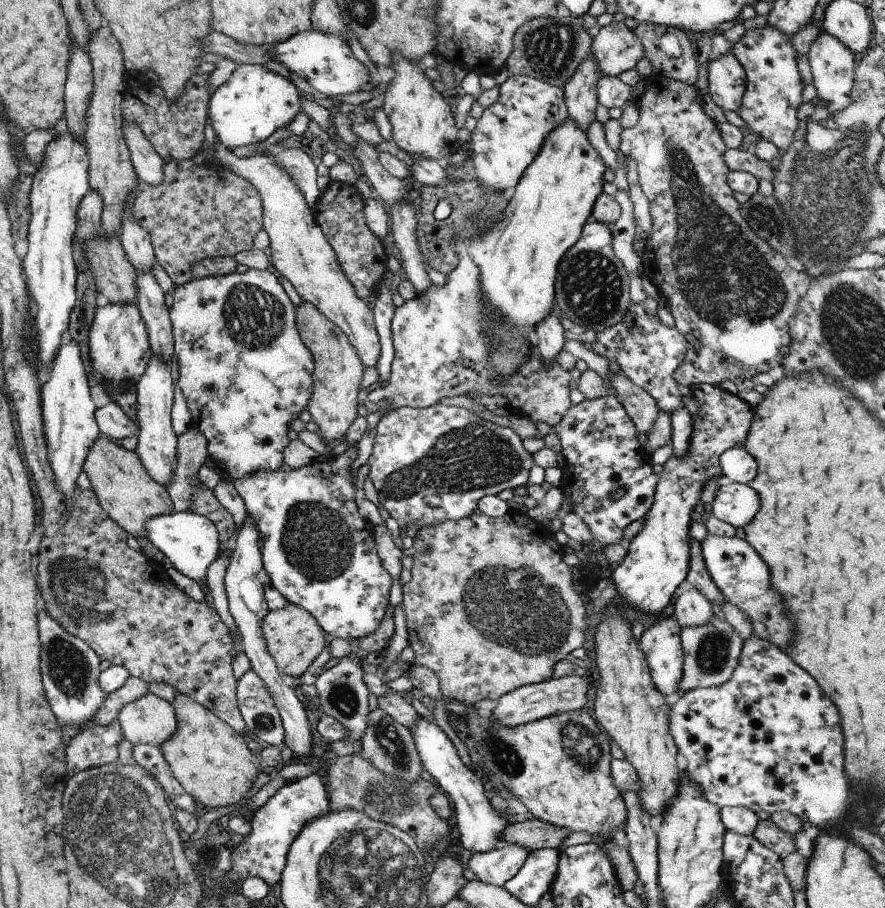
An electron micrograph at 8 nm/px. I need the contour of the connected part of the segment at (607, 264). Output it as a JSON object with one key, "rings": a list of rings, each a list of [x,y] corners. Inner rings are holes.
{"rings":[[[597,221],[585,223],[577,242],[564,252],[560,266],[554,282],[555,308],[559,309],[562,315],[572,322],[575,330],[593,330],[595,333],[600,333],[621,322],[631,304],[629,301],[630,278],[623,268],[622,262],[613,252],[612,236],[606,224]]]}

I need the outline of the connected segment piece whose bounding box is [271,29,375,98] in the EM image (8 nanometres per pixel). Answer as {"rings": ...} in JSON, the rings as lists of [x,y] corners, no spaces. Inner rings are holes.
{"rings":[[[309,29],[275,44],[271,52],[276,62],[303,78],[312,86],[312,90],[318,90],[328,98],[355,91],[369,91],[375,87],[369,83],[369,70],[353,57],[349,46],[338,34]]]}

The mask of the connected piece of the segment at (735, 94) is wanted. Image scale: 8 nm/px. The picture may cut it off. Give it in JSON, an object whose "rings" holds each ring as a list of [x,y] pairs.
{"rings":[[[729,51],[718,55],[707,65],[707,94],[723,111],[736,112],[745,90],[744,70]]]}

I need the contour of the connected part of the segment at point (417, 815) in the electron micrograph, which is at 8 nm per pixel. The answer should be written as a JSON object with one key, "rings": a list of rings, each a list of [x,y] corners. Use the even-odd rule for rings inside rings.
{"rings":[[[337,756],[324,763],[323,782],[328,794],[331,811],[351,809],[364,813],[371,820],[379,821],[408,834],[418,848],[431,848],[448,834],[450,826],[441,819],[429,805],[429,798],[437,793],[438,787],[428,777],[417,777],[414,783],[406,783],[402,778],[384,773],[375,768],[362,756]]]}

